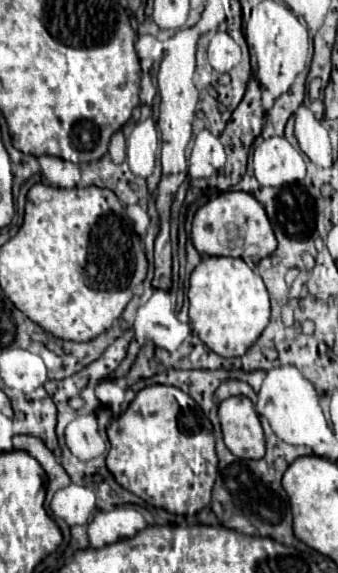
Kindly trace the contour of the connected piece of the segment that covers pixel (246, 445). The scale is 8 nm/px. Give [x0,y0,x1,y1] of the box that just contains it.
[219,397,265,459]

